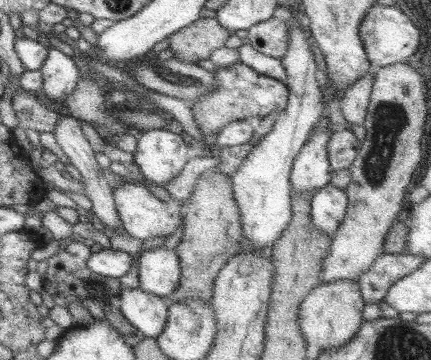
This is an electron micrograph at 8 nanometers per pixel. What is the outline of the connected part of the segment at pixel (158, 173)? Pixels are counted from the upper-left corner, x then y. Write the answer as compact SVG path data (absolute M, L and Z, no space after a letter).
M149 129L137 132L133 162L145 181L165 188L183 170L190 154L183 137L173 129Z

